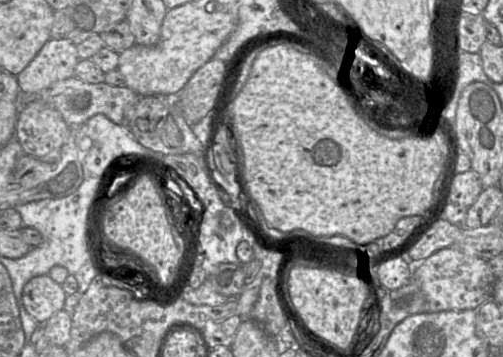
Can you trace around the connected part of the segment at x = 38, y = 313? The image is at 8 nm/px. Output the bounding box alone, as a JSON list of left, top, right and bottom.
[22,274,66,324]

